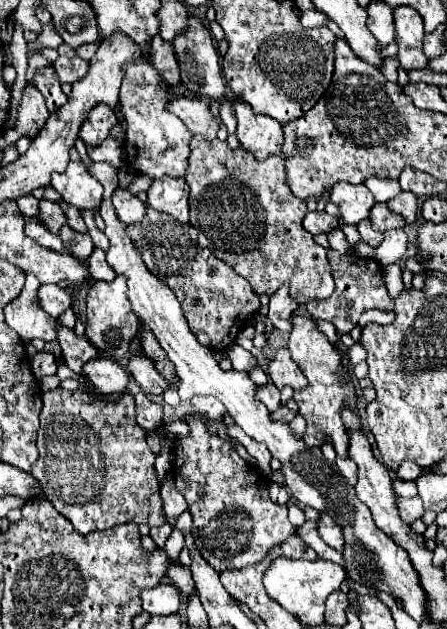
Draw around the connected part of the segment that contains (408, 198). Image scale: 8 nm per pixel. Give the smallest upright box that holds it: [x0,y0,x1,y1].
[387,191,417,223]

